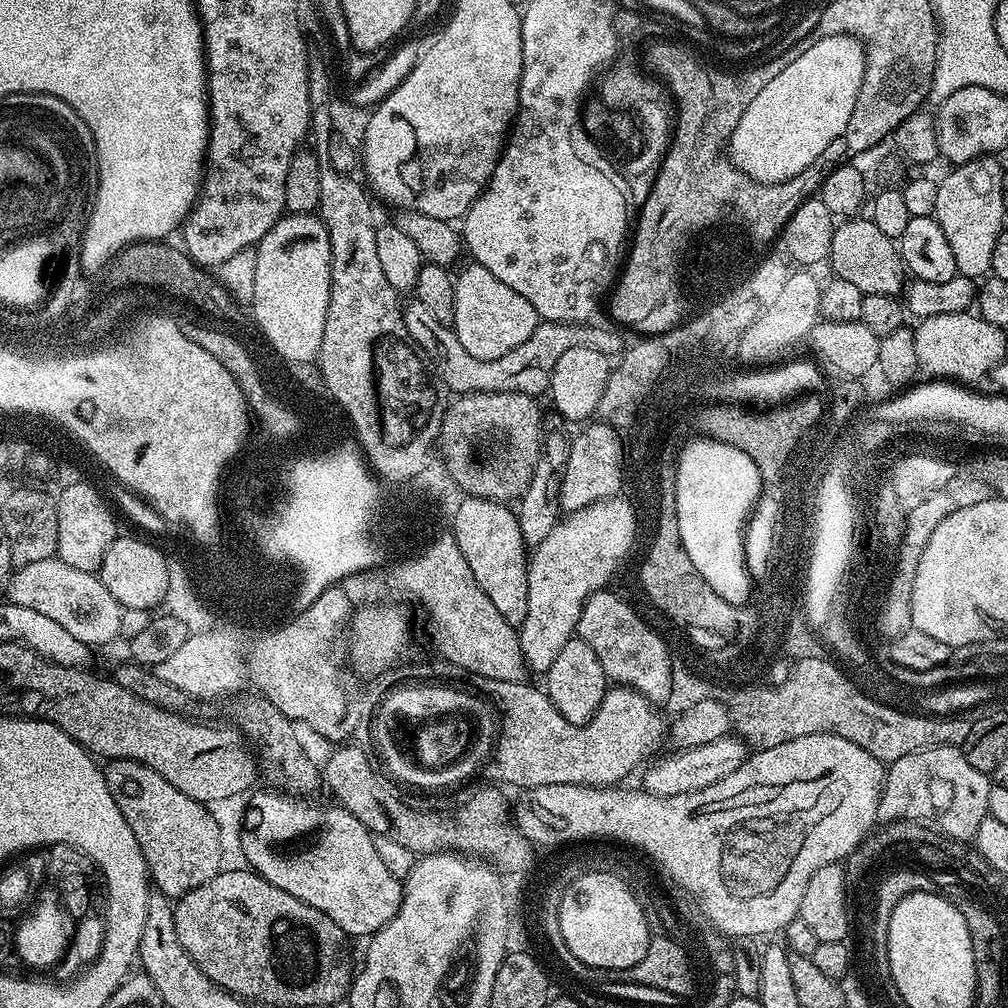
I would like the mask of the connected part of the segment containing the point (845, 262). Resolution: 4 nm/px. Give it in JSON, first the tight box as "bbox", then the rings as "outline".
{"bbox":[827,218,906,297],"outline":[[[844,218],[836,224],[834,238],[830,242],[830,254],[827,263],[832,264],[835,279],[851,282],[858,286],[858,290],[864,294],[886,294],[887,296],[899,297],[906,287],[906,269],[904,260],[900,257],[900,250],[897,241],[886,238],[878,226],[874,226],[871,218]]]}

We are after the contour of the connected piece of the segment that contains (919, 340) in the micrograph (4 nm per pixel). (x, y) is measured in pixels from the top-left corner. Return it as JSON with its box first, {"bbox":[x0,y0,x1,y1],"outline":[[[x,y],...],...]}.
{"bbox":[914,312,1005,382],"outline":[[[970,312],[934,315],[919,321],[914,331],[916,354],[923,371],[928,371],[932,378],[955,378],[968,382],[964,380],[980,376],[983,372],[985,375],[986,370],[991,369],[1005,351],[1004,340],[1000,337],[1003,336],[1002,330]]]}

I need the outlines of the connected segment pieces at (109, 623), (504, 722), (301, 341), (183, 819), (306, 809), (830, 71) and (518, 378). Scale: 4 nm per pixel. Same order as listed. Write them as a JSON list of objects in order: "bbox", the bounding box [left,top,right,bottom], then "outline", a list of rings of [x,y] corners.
[{"bbox":[6,558,121,644],"outline":[[[58,558],[29,560],[11,573],[6,587],[7,599],[11,603],[46,614],[84,644],[108,644],[121,635],[120,603],[114,598],[114,594],[110,594],[110,590],[106,590],[99,575],[66,566],[66,562]]]},{"bbox":[485,680,666,790],"outline":[[[514,680],[489,681],[489,712],[493,725],[497,727],[496,745],[491,758],[485,765],[487,767],[485,779],[491,783],[513,786],[517,790],[534,788],[546,782],[550,785],[578,783],[615,787],[625,781],[622,779],[655,750],[663,736],[665,739],[666,724],[664,728],[664,720],[655,710],[657,707],[635,688],[627,688],[624,685],[609,687],[604,693],[594,718],[589,723],[579,725],[567,722],[558,708],[550,702],[547,693],[528,683]]]},{"bbox":[250,214,332,366],"outline":[[[285,214],[260,239],[260,243],[255,245],[254,249],[257,254],[257,266],[250,311],[256,319],[255,327],[260,334],[272,339],[272,345],[282,358],[289,359],[295,366],[308,363],[311,365],[320,354],[332,285],[330,238],[324,221],[316,214]]]},{"bbox":[103,760,224,898],"outline":[[[113,760],[103,769],[104,777],[108,783],[108,788],[112,791],[114,802],[118,806],[118,810],[122,810],[122,814],[126,818],[128,825],[134,830],[134,838],[138,838],[138,844],[142,850],[142,854],[148,863],[148,875],[151,883],[154,885],[155,891],[160,892],[169,898],[179,898],[186,893],[194,890],[198,886],[202,886],[206,882],[210,882],[210,878],[214,878],[220,871],[224,860],[224,840],[220,837],[220,824],[212,817],[213,809],[211,807],[199,804],[194,798],[186,798],[186,794],[182,794],[182,790],[178,790],[174,786],[170,786],[170,782],[166,782],[166,778],[162,778],[162,774],[158,774],[154,770],[150,770],[150,766],[140,764],[137,760]]]},{"bbox":[240,791,404,937],"outline":[[[279,791],[251,793],[252,805],[244,812],[244,833],[240,836],[240,848],[248,859],[247,867],[266,877],[274,886],[286,890],[286,894],[294,894],[294,898],[334,918],[334,922],[338,922],[340,929],[349,937],[375,936],[395,918],[404,897],[404,885],[401,877],[390,874],[382,858],[378,858],[373,833],[339,803],[319,804],[312,800],[316,798],[301,798]]]},{"bbox":[726,34,864,184],"outline":[[[831,34],[812,42],[810,50],[794,56],[790,66],[775,75],[772,82],[766,82],[766,88],[758,90],[754,102],[746,106],[726,147],[729,153],[732,151],[732,163],[750,178],[766,184],[776,184],[794,178],[794,174],[802,174],[802,170],[806,170],[806,166],[810,166],[810,162],[814,162],[814,158],[818,158],[818,154],[822,154],[822,150],[826,150],[834,138],[843,136],[850,122],[850,114],[854,114],[863,81],[864,44],[859,35]]]},{"bbox":[402,302,616,398],"outline":[[[409,302],[409,304],[405,303],[403,305],[402,311],[404,321],[406,322],[406,330],[410,330],[414,342],[428,355],[431,367],[434,369],[439,383],[443,387],[445,384],[452,391],[452,394],[463,394],[466,392],[521,392],[536,398],[539,397],[539,392],[542,392],[542,394],[548,392],[548,381],[552,378],[554,366],[558,362],[558,358],[562,358],[562,354],[566,350],[571,348],[609,350],[608,348],[612,348],[616,344],[615,334],[607,332],[604,328],[577,326],[575,324],[555,324],[546,320],[539,324],[534,330],[534,334],[530,334],[530,338],[526,338],[526,342],[522,342],[522,346],[514,346],[514,350],[510,350],[510,354],[502,354],[502,358],[497,360],[483,360],[482,358],[474,358],[474,354],[466,354],[466,346],[462,346],[462,342],[458,342],[455,331],[449,325],[440,324],[436,321],[434,314],[430,314],[430,310],[426,310],[426,306]]]}]

